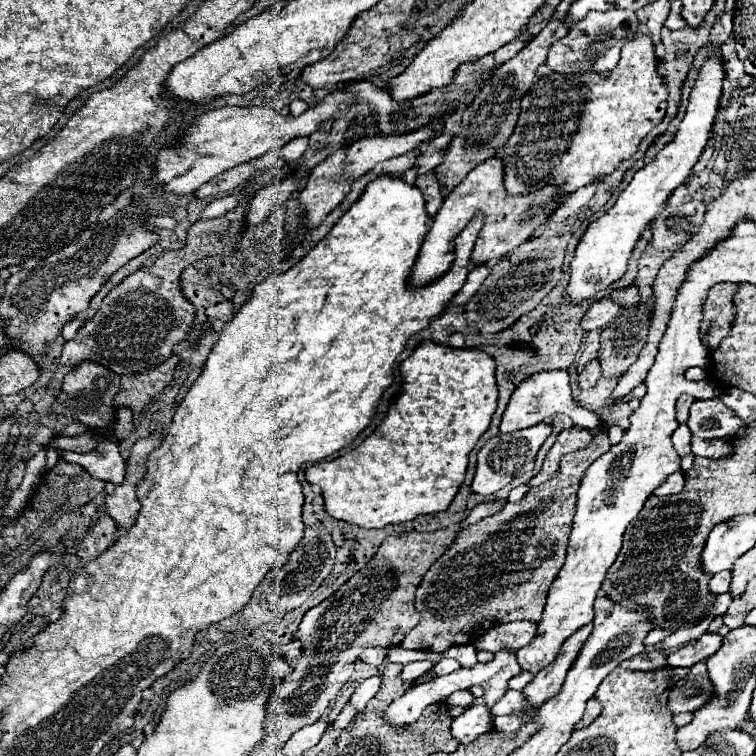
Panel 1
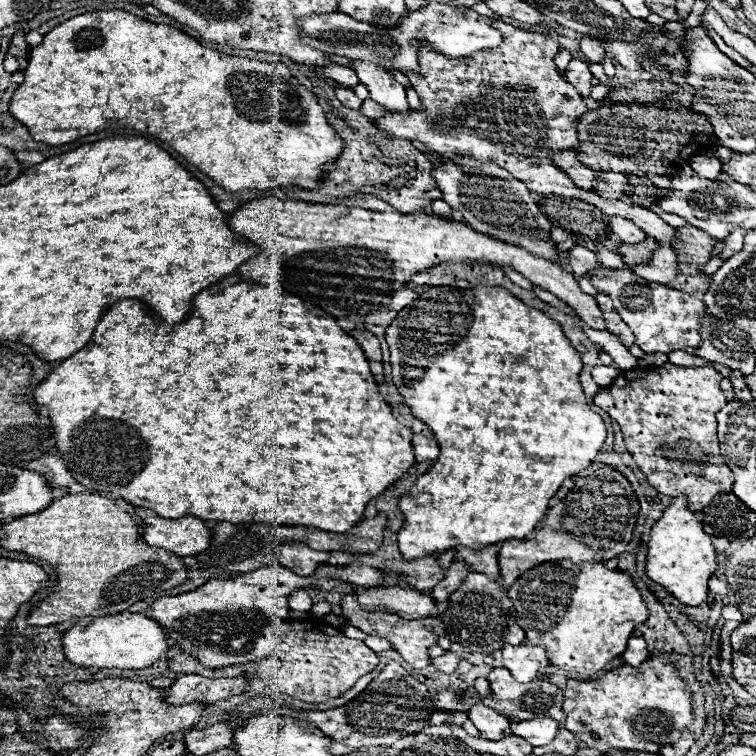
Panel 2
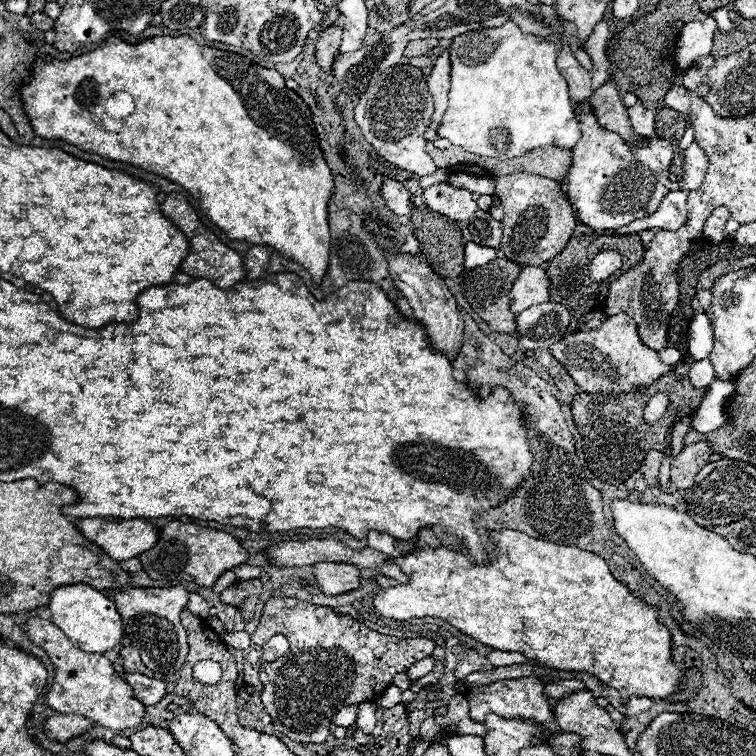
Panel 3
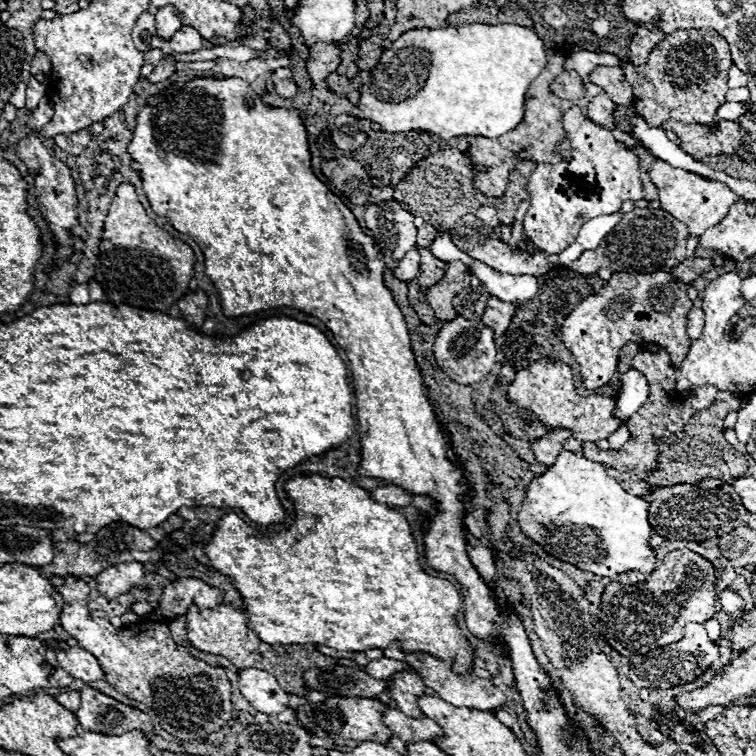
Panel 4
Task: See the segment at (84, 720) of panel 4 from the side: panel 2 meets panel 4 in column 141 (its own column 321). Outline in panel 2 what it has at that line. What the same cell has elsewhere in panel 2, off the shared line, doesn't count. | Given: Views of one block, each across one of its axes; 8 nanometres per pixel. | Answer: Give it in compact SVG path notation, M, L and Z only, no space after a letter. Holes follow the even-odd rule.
M388 662L384 670L360 692L354 700L332 710L302 710L298 718L306 718L320 728L334 742L352 746L354 750L370 746L390 746L398 738L416 734L428 726L428 718L434 714L434 702L428 688L408 674L398 662Z

